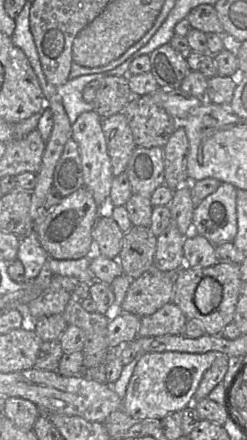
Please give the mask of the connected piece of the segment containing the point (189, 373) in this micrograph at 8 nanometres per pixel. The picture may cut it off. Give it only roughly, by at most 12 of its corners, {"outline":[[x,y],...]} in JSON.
{"outline":[[141,354],[121,410],[158,420],[192,404],[219,355]]}

